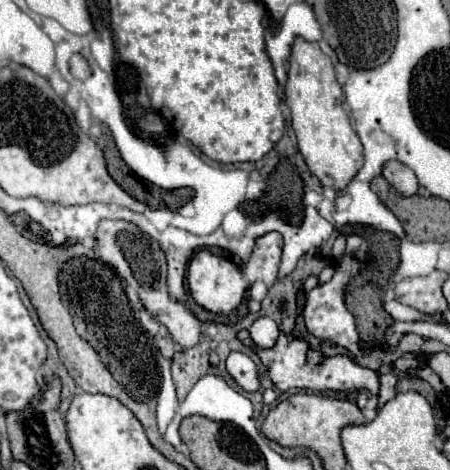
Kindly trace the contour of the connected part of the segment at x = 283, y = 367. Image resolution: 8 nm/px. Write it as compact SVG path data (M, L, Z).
M239 330L237 332L237 340L241 340L245 346L253 348L263 366L269 370L269 376L275 384L275 388L279 390L291 390L291 388L311 388L311 390L335 390L335 392L353 392L353 390L369 390L373 394L379 392L379 372L359 366L357 362L353 362L349 356L339 354L339 356L325 356L321 350L311 348L305 340L295 338L291 334L281 332L279 340L273 348L261 348L251 340L249 330Z

